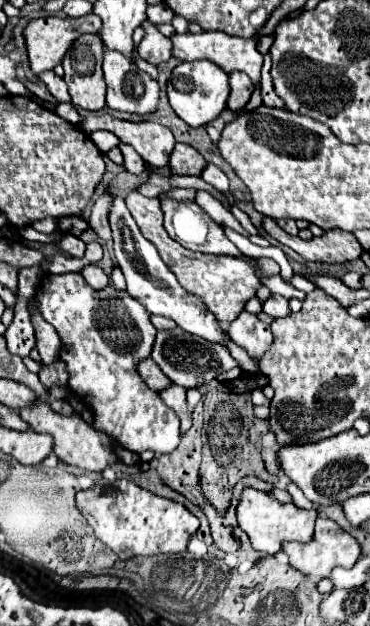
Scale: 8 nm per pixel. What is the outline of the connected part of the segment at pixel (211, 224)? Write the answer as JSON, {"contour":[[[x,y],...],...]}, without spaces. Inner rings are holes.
{"contour":[[[161,197],[161,207],[163,207],[163,217],[165,217],[165,229],[167,229],[167,233],[177,243],[181,243],[185,249],[201,251],[201,253],[213,253],[213,255],[244,257],[243,253],[227,239],[227,235],[223,233],[223,227],[217,225],[195,201],[177,201],[173,197]],[[171,209],[173,209],[173,213],[171,213]]]}

